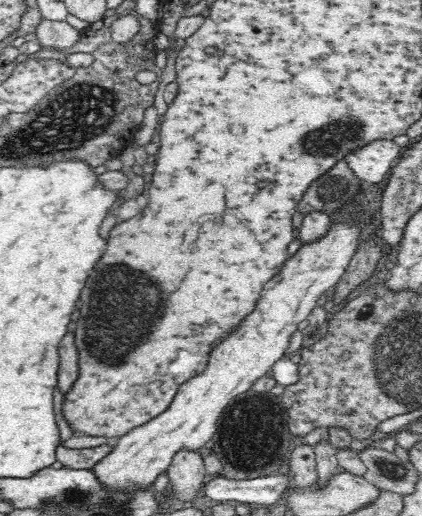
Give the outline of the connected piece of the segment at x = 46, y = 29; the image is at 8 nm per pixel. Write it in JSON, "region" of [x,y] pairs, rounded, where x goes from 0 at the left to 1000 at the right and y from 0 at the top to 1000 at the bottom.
{"region":[[[104,33],[95,47],[83,52],[85,70],[100,91],[100,103],[116,95],[156,99],[173,91],[180,81],[194,78],[194,60],[178,56],[156,41],[126,41]]]}

